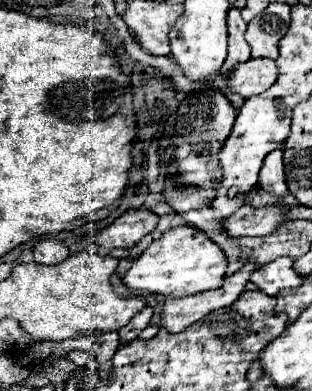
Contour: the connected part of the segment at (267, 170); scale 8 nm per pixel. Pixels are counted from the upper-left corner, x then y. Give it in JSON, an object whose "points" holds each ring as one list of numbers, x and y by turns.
{"points":[[282,144,270,152,270,156,266,156,264,166,260,170,260,182,264,192,268,194,276,194,276,196,284,196,288,192,286,188,286,180,284,180,284,164,282,164]]}

